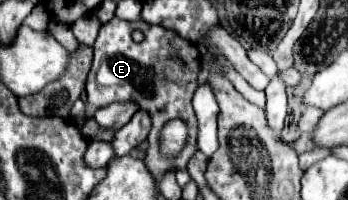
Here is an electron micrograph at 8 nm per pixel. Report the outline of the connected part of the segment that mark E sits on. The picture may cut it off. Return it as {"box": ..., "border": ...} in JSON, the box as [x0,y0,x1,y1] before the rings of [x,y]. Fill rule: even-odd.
{"box":[87,17,199,181],"border":[[[113,17],[105,25],[101,25],[93,49],[95,49],[93,67],[91,67],[91,71],[89,71],[91,75],[87,79],[89,103],[93,103],[95,107],[105,107],[107,103],[113,103],[113,101],[127,101],[127,99],[137,101],[139,107],[145,109],[153,119],[153,129],[149,133],[149,149],[147,149],[147,157],[145,157],[145,165],[149,167],[155,181],[159,181],[161,175],[167,169],[185,169],[189,157],[197,151],[197,143],[195,143],[195,139],[197,139],[197,117],[195,117],[193,107],[191,107],[191,99],[193,99],[193,93],[197,89],[197,71],[199,71],[199,51],[197,51],[197,47],[193,43],[181,39],[175,31],[165,29],[161,25],[149,25],[149,23],[143,23],[143,21],[131,23],[131,21],[123,21],[123,19]],[[137,29],[143,33],[141,43],[135,43],[133,37],[131,37],[131,33],[137,31]],[[171,119],[181,119],[187,125],[187,143],[177,157],[165,157],[161,153],[161,147],[159,147],[161,129]]]}

